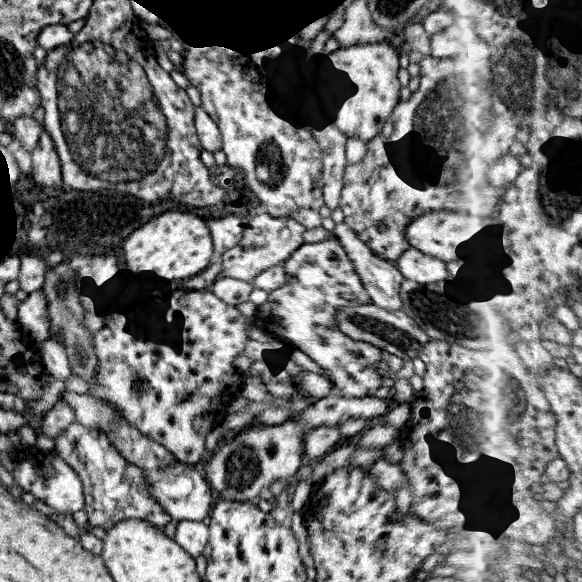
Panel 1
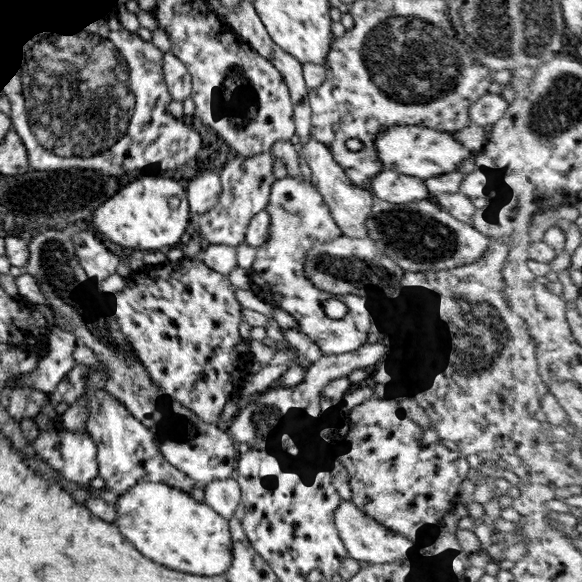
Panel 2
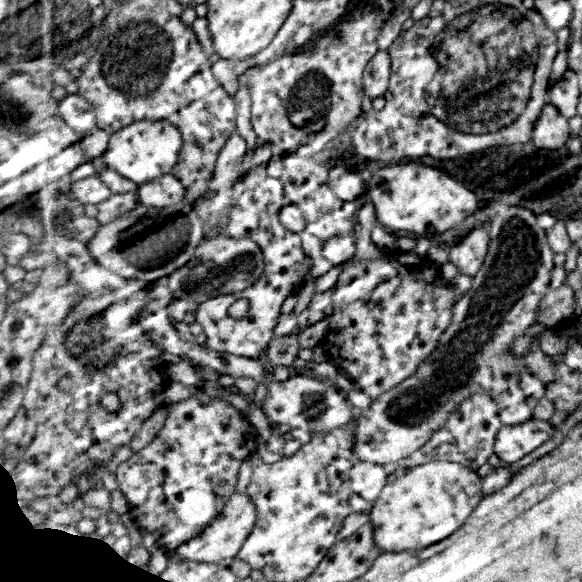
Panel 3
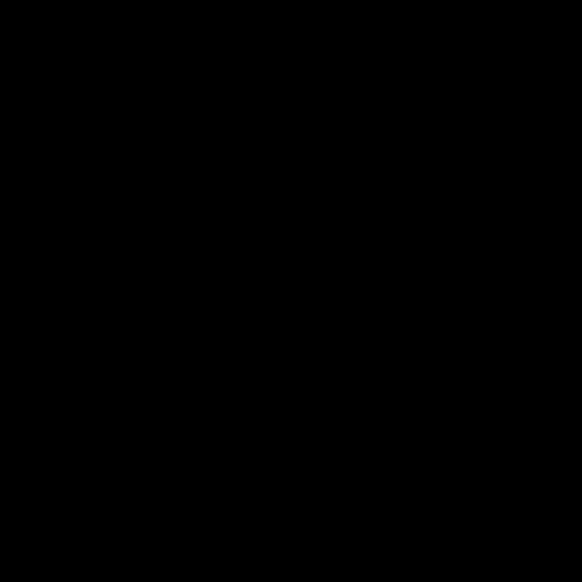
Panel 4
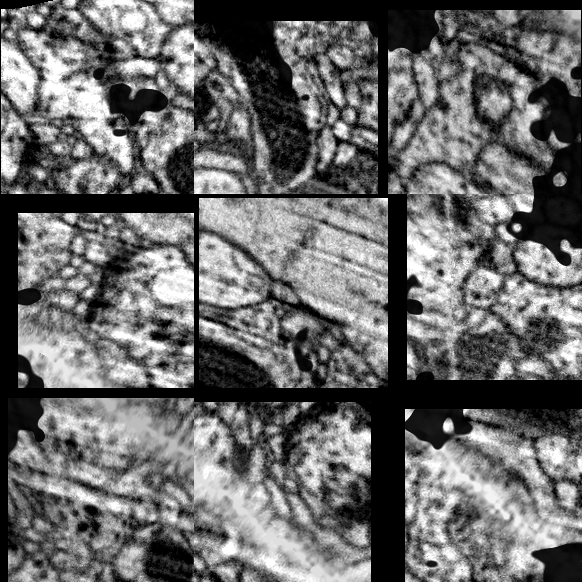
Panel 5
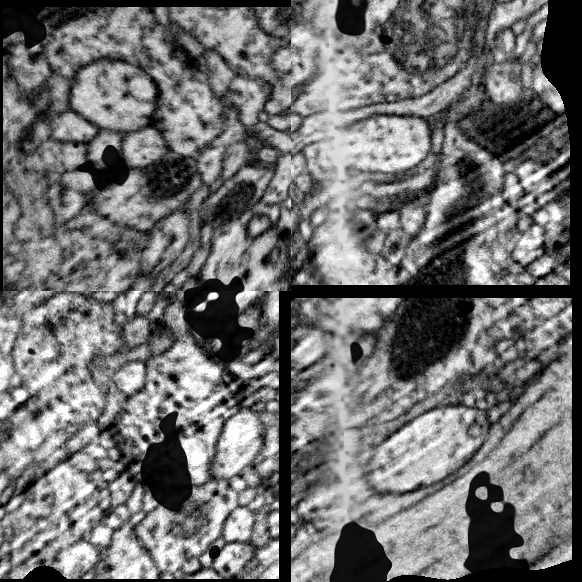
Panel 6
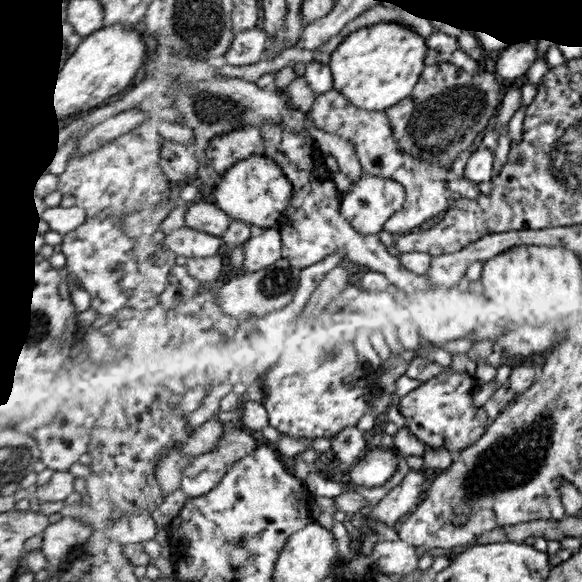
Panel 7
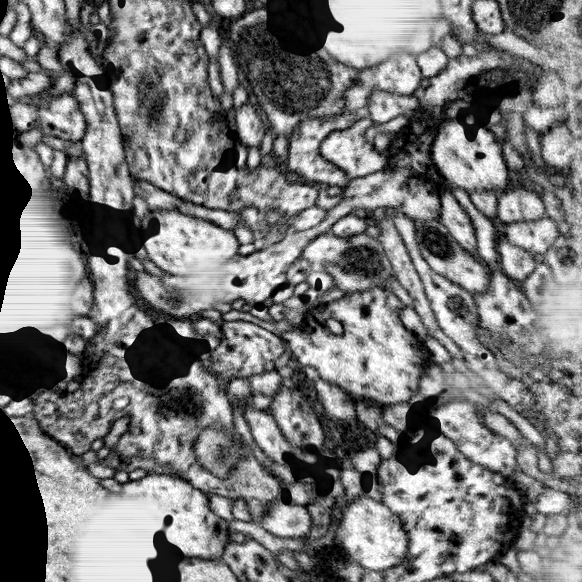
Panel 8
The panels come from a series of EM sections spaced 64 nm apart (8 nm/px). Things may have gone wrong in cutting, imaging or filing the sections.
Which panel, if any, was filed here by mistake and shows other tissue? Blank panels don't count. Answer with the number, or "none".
none

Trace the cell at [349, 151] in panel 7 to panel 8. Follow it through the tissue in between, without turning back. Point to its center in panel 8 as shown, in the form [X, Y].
[385, 106]

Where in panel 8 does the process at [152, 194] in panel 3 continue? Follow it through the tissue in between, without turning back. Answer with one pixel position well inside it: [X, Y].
[456, 220]

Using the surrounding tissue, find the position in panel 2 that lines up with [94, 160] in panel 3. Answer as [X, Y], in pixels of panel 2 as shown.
[472, 157]

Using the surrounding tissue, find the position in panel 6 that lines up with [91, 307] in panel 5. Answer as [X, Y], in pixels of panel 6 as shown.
[112, 440]

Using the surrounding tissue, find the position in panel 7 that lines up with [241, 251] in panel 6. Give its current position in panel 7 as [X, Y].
[308, 372]

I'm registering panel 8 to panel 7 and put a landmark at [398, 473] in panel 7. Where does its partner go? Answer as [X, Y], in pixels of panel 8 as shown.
[278, 417]

